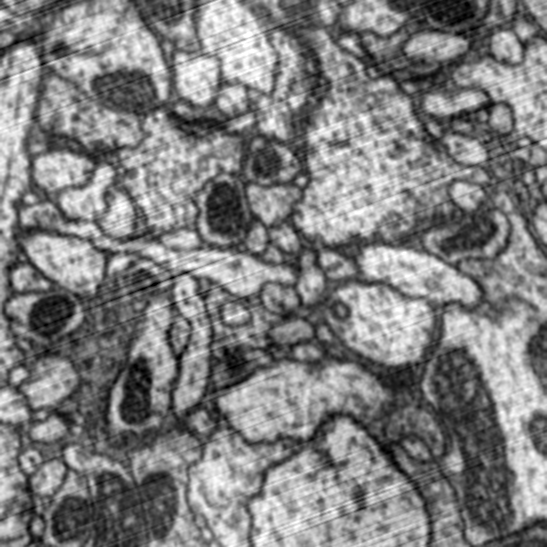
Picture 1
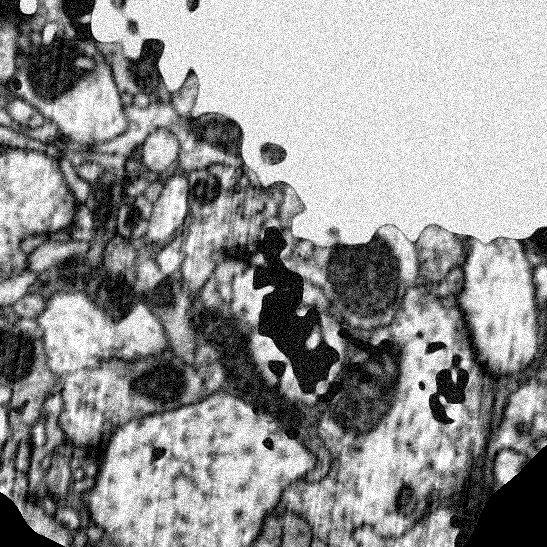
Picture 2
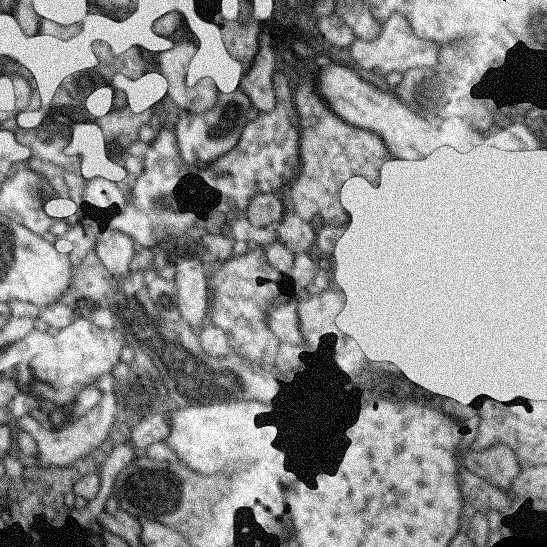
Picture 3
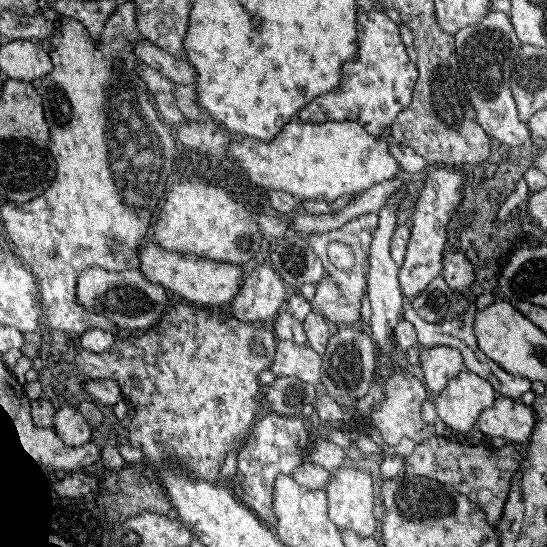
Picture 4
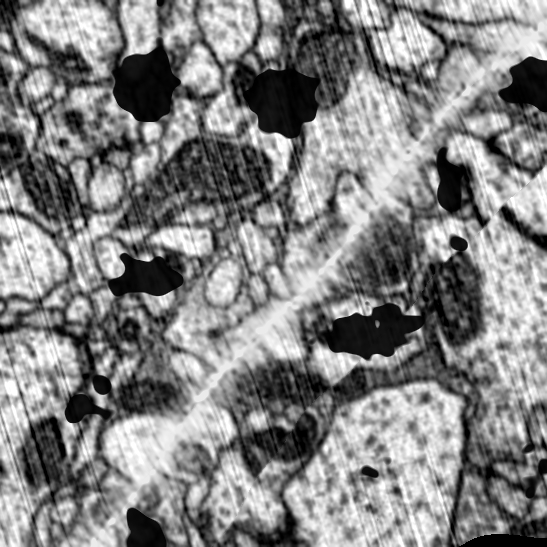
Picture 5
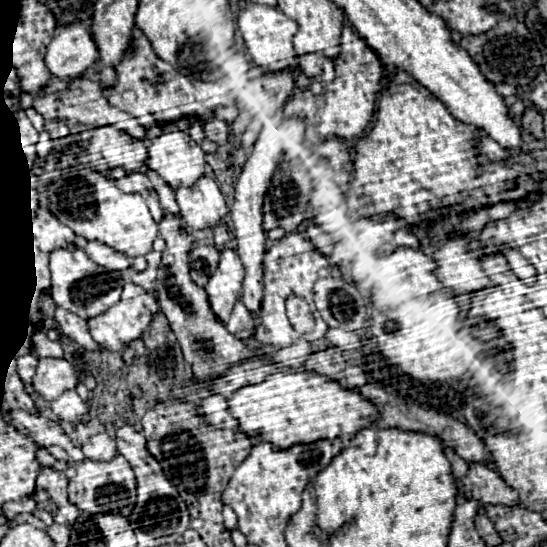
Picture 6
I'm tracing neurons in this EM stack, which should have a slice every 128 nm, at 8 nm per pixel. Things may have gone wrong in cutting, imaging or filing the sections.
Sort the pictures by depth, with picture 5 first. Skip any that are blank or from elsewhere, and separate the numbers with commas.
5, 2, 3, 6, 4, 1

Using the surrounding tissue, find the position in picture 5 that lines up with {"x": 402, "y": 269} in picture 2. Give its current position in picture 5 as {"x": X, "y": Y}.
{"x": 395, "y": 217}

